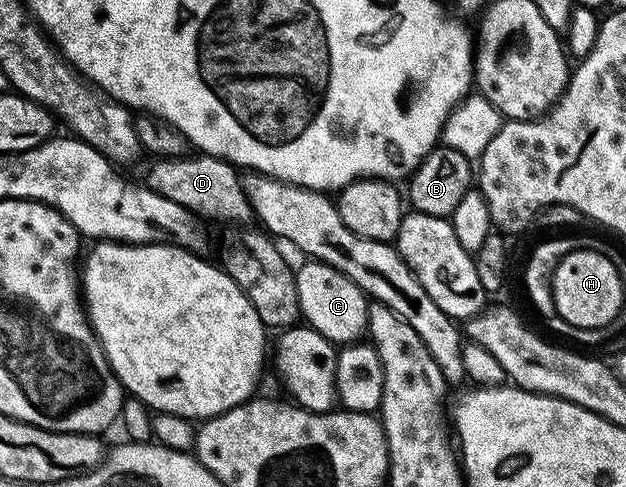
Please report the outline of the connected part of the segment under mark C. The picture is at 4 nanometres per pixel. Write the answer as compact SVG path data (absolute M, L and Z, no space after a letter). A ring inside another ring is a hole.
M304 263L308 264L295 269L303 319L314 331L321 332L337 346L347 346L359 341L365 335L368 326L369 297L365 296L363 290L353 280L346 278L329 264Z

